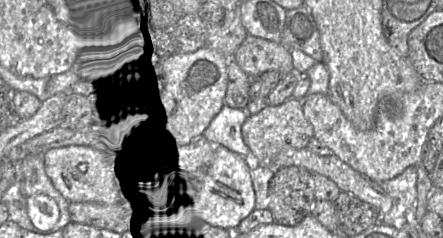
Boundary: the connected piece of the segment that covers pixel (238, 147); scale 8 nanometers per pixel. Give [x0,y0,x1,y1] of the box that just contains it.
[202,105,250,159]

